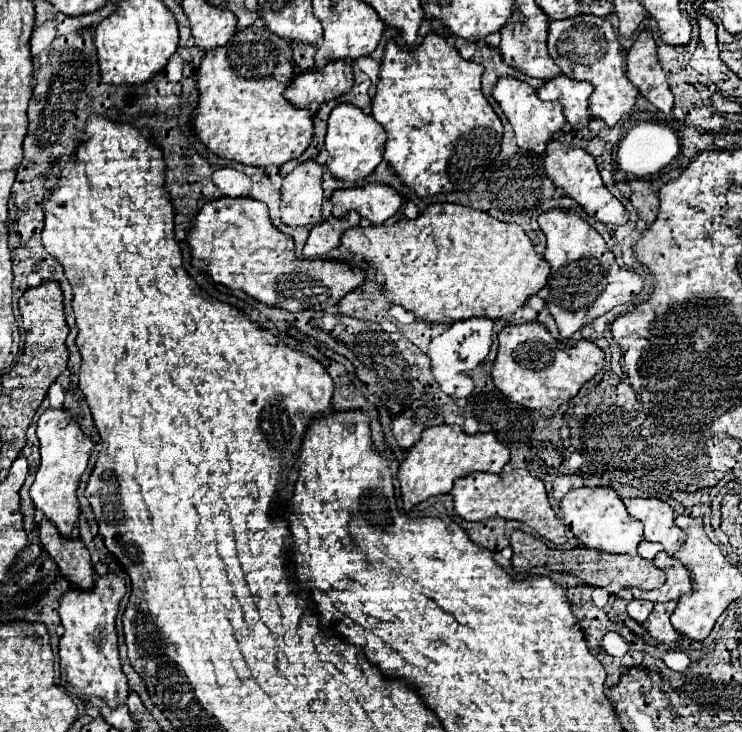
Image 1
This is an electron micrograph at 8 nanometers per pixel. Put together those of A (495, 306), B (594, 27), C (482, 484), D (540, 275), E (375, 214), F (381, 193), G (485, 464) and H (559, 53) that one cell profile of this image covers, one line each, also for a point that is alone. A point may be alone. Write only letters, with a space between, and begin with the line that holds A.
A D
B H
C
E F
G

